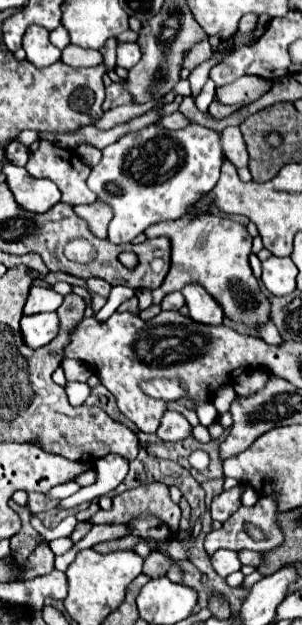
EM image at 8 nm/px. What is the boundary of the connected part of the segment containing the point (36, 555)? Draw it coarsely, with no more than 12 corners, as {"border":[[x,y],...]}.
{"border":[[48,541],[34,549],[26,567],[18,565],[22,579],[46,575],[54,569]]}

